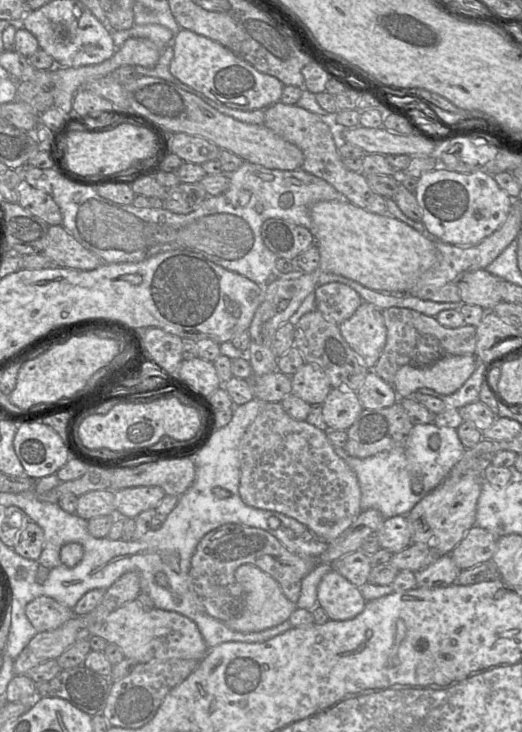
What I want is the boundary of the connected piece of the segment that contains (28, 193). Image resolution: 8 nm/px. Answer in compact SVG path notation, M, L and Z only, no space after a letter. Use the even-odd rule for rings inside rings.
M25 179L17 185L17 193L18 204L49 226L62 224L60 208L49 194L32 187Z

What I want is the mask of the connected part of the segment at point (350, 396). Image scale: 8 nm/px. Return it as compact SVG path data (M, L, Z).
M332 388L322 403L322 415L329 430L347 431L362 412L356 391Z

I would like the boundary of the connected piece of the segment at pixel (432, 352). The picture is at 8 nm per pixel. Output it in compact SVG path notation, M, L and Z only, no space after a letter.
M390 307L382 310L386 327L386 343L373 371L390 385L398 369L404 365L426 367L451 355L475 354L476 326L458 328L441 325L434 316L410 308Z

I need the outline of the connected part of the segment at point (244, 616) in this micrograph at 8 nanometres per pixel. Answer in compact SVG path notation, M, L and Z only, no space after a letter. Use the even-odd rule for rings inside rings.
M244 564L235 572L235 578L243 590L243 603L240 613L223 622L230 629L241 633L260 632L287 621L297 608L281 590L279 583L253 564Z

